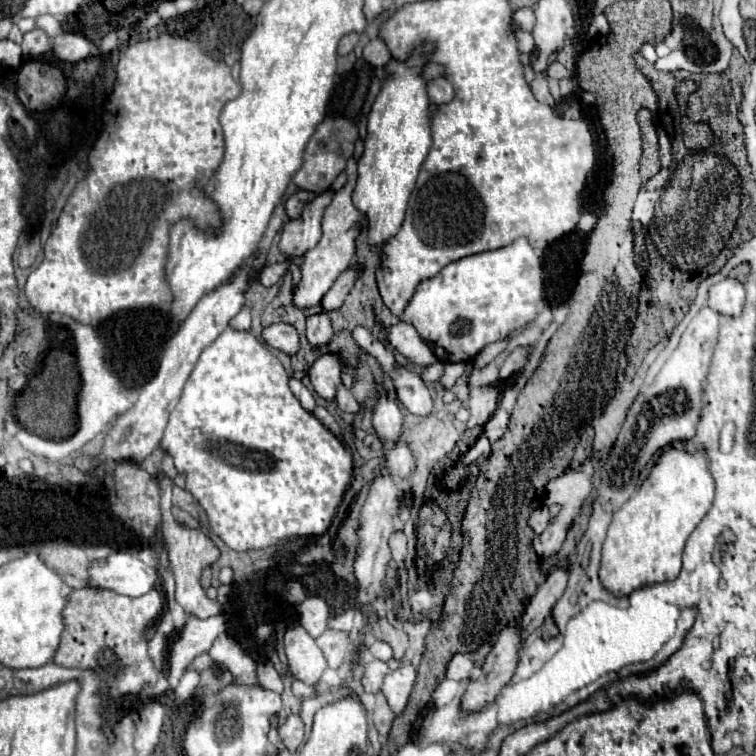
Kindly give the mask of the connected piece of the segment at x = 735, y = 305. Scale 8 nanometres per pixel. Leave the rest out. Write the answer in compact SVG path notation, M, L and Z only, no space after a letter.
M725 278L711 286L709 290L709 308L717 310L723 316L739 316L745 306L745 286L735 278Z

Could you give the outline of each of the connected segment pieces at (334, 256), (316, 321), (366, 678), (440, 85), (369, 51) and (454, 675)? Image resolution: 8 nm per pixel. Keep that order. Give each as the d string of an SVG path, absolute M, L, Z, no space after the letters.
M354 157L348 160L345 174L347 174L347 184L335 192L331 204L325 208L323 238L311 252L305 254L305 262L301 268L301 284L299 284L297 292L293 292L293 302L299 308L309 308L309 306L319 304L321 298L325 296L325 292L333 286L335 278L351 266L351 260L355 258L355 252L357 252L357 236L367 226L365 216L355 208L353 200L351 200L355 184L357 184L357 164Z
M327 312L313 314L307 318L307 340L313 346L323 346L331 340L333 328L331 328L331 318Z
M371 660L369 664L365 664L363 668L363 678L361 678L361 686L367 694L377 694L381 690L383 678L387 676L389 666L381 660Z
M435 78L435 80L431 80L429 86L427 86L427 90L429 90L429 96L431 96L433 104L437 104L437 106L451 102L453 96L455 96L453 84L447 78Z
M375 38L363 48L363 58L369 64L373 64L375 68L383 68L391 60L391 52L389 52L389 48L387 48L383 38Z
M467 654L453 656L447 666L447 678L451 680L467 680L475 668L475 662Z

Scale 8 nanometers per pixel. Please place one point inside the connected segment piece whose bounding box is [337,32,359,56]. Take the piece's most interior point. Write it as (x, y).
(348, 43)

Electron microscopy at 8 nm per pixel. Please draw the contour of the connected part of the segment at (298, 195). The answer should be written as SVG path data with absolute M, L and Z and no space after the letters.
M303 190L295 192L295 194L287 200L287 204L285 204L289 218L291 218L291 220L299 218L301 212L303 212L303 208L305 208L305 204L307 204L307 192L303 192Z

